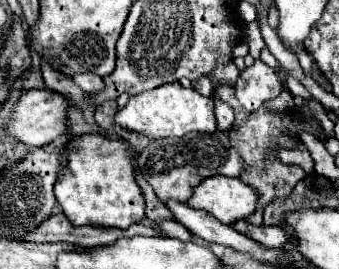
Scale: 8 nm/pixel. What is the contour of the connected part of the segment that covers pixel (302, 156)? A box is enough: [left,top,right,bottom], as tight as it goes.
[272,144,314,174]

